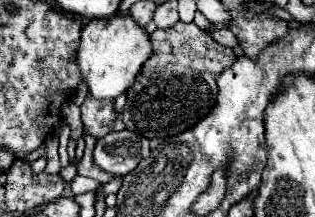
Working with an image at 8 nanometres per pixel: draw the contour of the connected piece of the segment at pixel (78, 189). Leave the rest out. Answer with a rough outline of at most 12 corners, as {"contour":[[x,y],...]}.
{"contour":[[76,175],[72,193],[96,191],[98,181]]}

